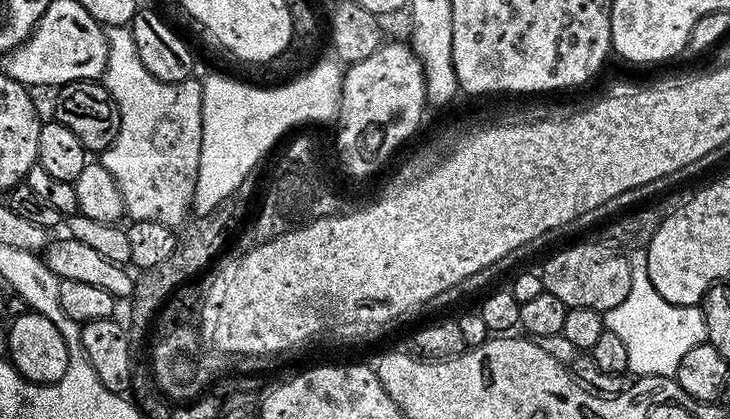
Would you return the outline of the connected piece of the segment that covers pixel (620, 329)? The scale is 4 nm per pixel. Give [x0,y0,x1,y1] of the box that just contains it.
[604,262,708,377]

